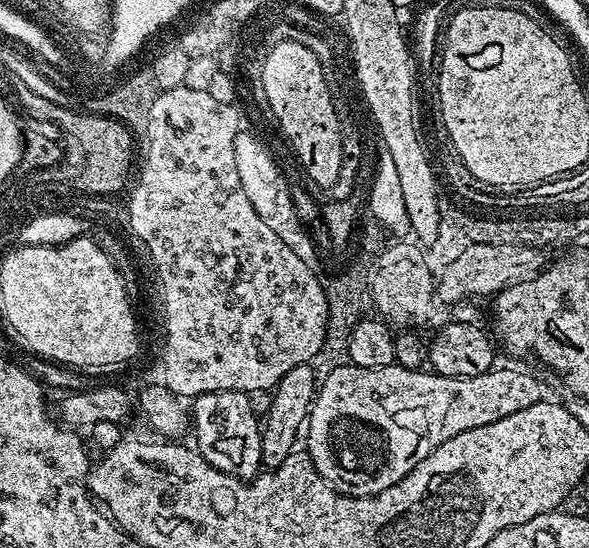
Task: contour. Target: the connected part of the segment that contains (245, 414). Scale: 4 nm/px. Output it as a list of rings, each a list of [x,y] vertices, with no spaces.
[[[219,388],[214,392],[204,392],[196,397],[191,404],[191,422],[197,426],[197,441],[195,447],[201,457],[215,470],[225,472],[242,482],[248,482],[262,471],[261,463],[261,435],[262,425],[257,425],[257,416],[253,413],[253,404],[250,393],[236,392],[231,388]]]

